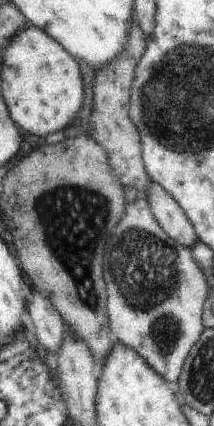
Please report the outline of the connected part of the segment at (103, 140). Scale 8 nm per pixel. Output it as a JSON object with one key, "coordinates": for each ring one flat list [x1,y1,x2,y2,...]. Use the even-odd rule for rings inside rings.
{"coordinates":[[132,19,129,45,126,52,113,63,105,67,99,66,94,79,93,112,89,136,105,148,115,172,126,186,135,188,140,196,150,188,152,182,145,167,142,154,142,139,140,131,132,120,130,106,132,104,132,89,136,80,136,72,140,61,146,52,146,37,138,26,136,19]]}

